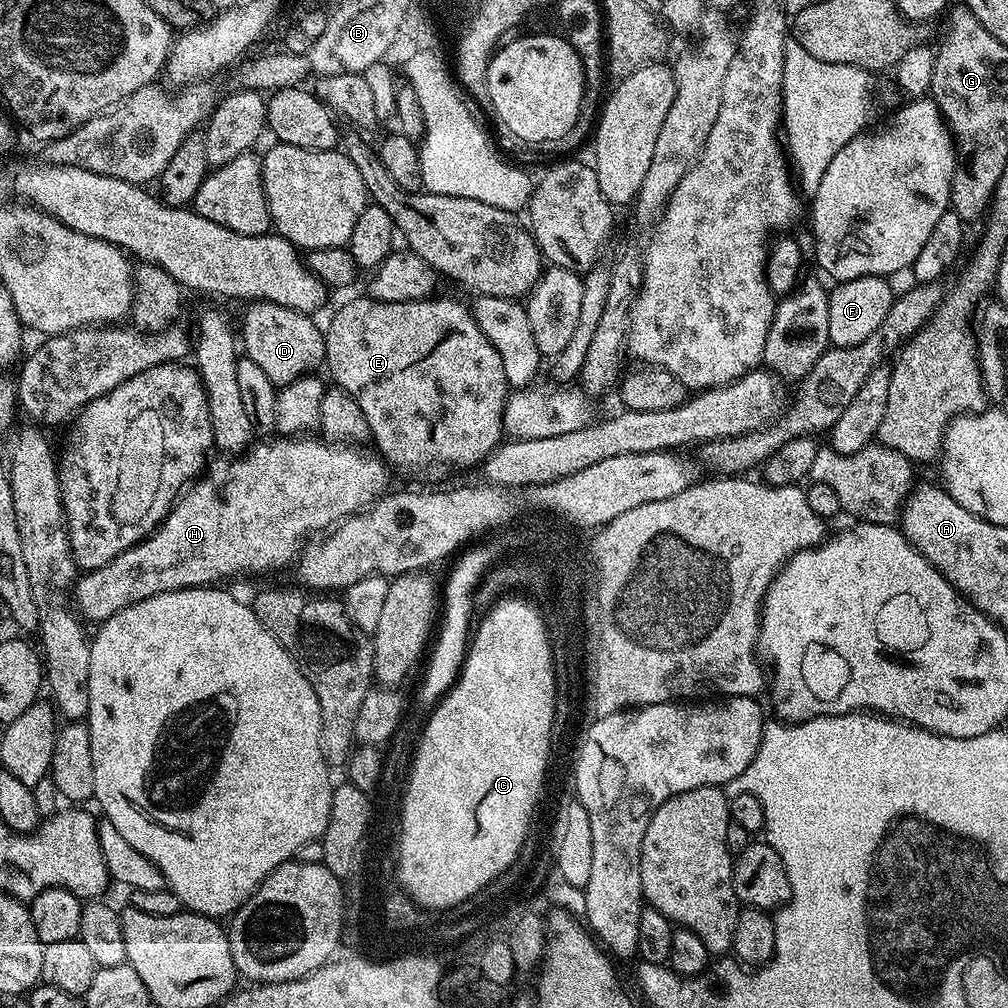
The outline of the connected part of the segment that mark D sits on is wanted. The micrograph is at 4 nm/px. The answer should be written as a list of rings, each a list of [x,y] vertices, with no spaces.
[[[252,302],[244,312],[244,325],[239,325],[238,336],[242,341],[242,352],[247,359],[258,362],[261,370],[266,370],[266,378],[277,386],[294,382],[300,376],[307,376],[317,371],[316,367],[325,363],[324,332],[315,324],[313,317],[306,312],[290,310],[286,306],[278,306],[274,302]]]

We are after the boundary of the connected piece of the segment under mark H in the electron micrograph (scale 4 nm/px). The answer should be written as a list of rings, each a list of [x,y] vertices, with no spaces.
[[[264,438],[261,444],[260,441],[253,443],[246,454],[213,459],[203,469],[202,478],[177,499],[152,535],[106,562],[106,566],[85,571],[74,585],[74,604],[79,615],[85,621],[103,622],[126,610],[126,606],[134,606],[134,602],[163,592],[216,586],[224,582],[220,580],[240,576],[243,572],[268,572],[271,568],[295,565],[309,538],[327,533],[341,520],[375,504],[389,487],[389,465],[379,455],[363,452],[363,447],[341,446],[323,439],[308,440],[312,438],[268,439],[272,438]]]

